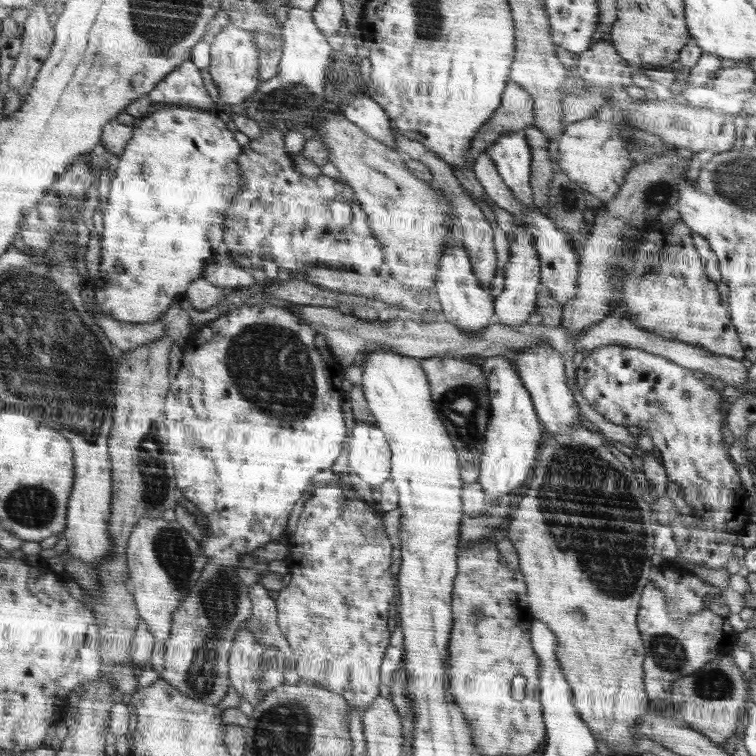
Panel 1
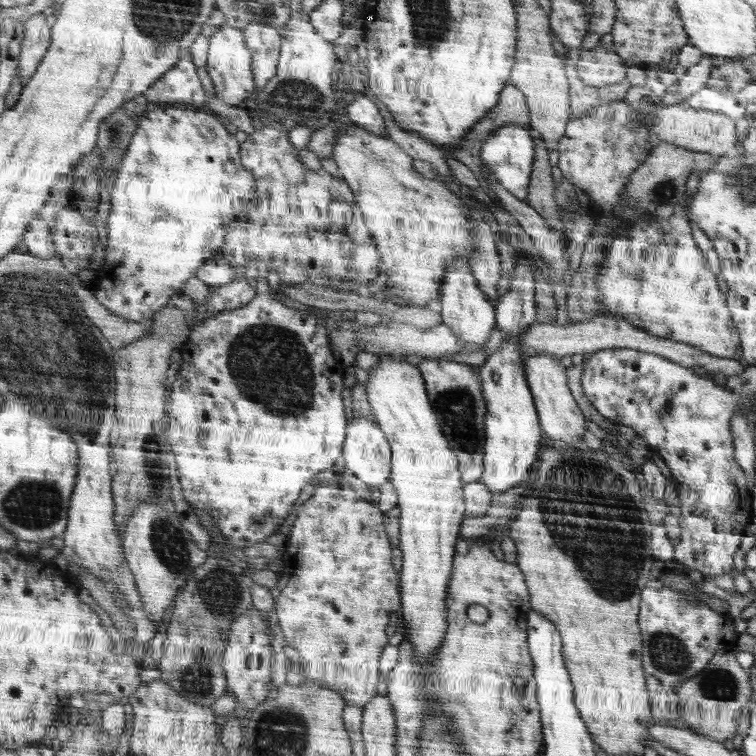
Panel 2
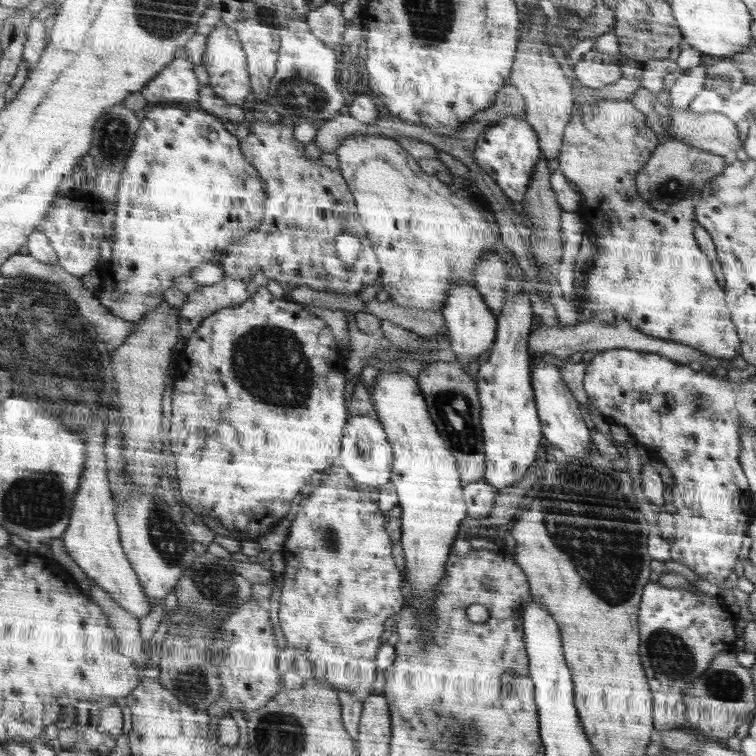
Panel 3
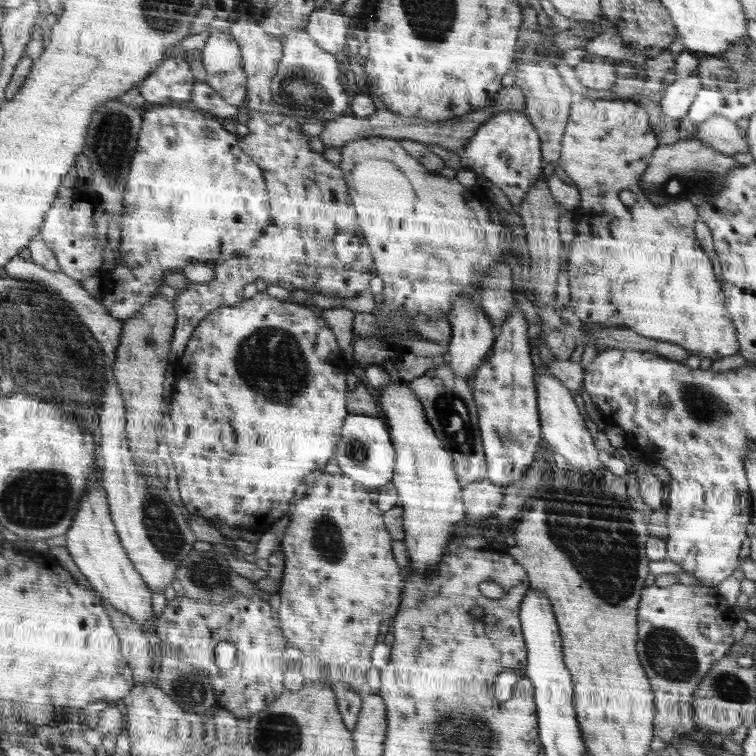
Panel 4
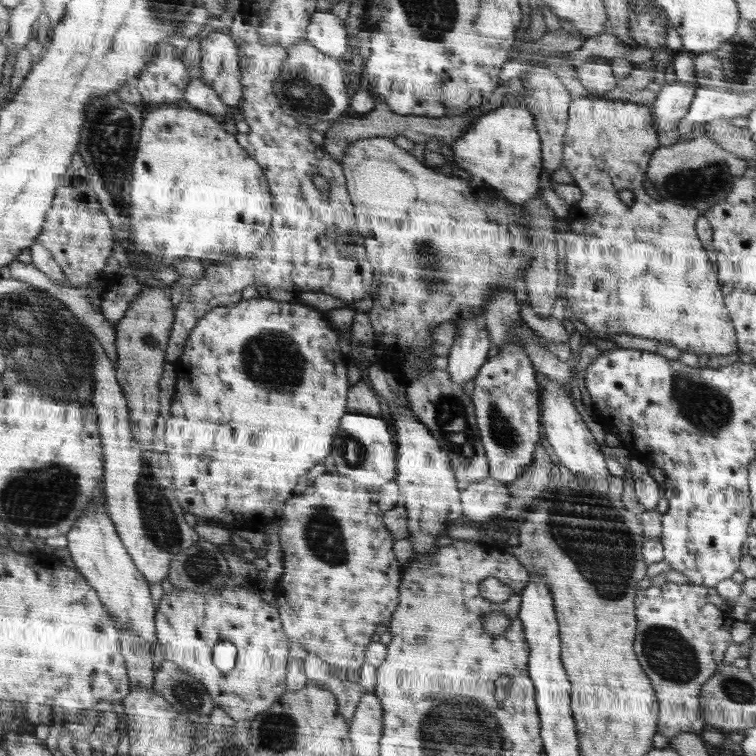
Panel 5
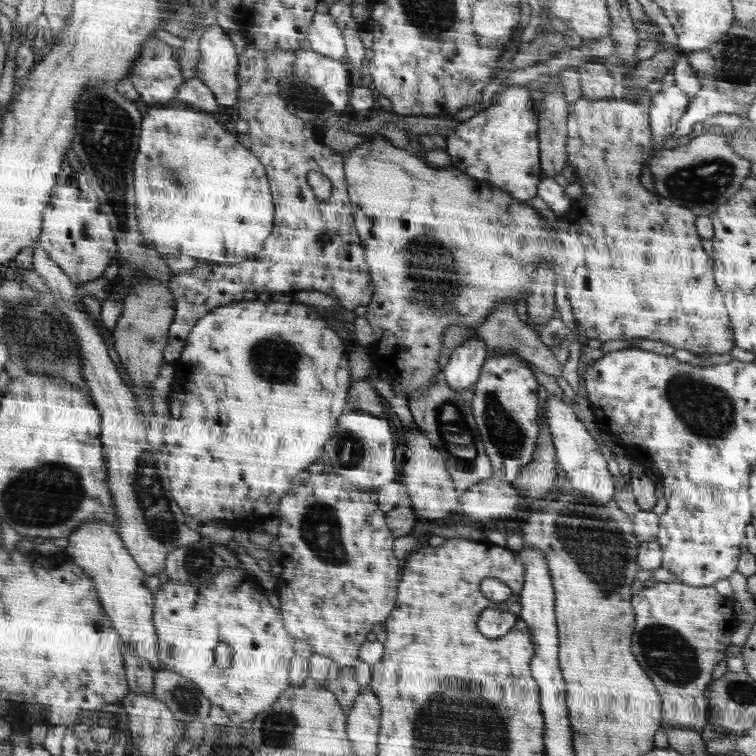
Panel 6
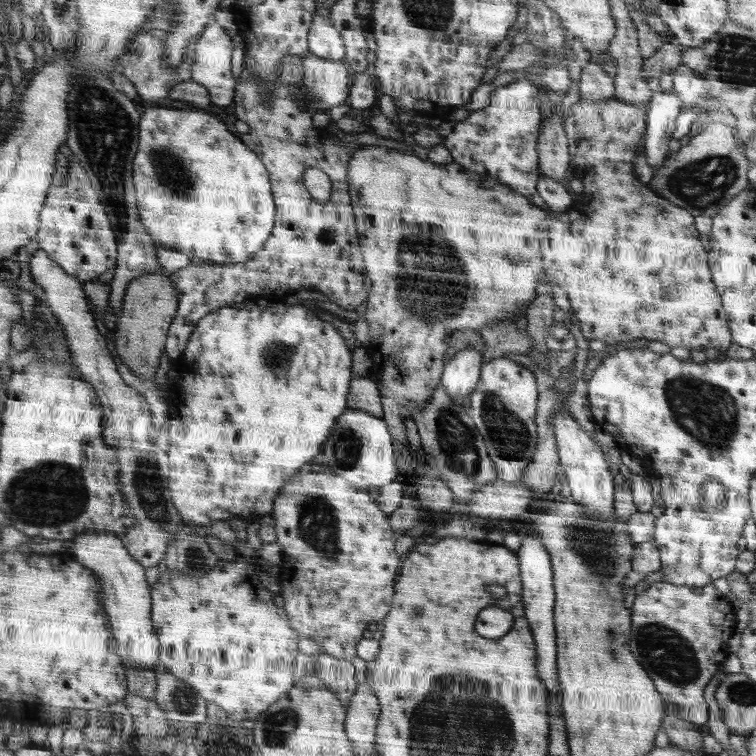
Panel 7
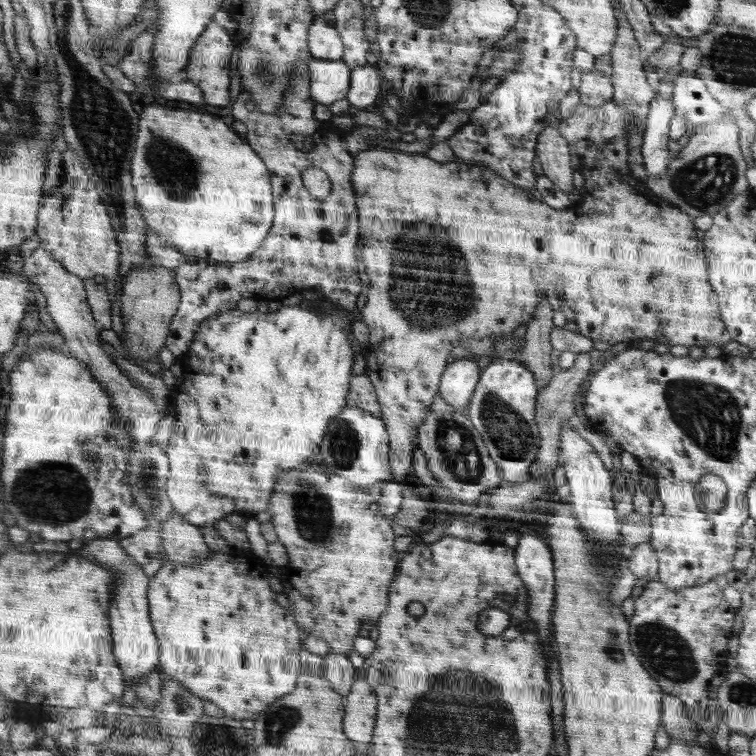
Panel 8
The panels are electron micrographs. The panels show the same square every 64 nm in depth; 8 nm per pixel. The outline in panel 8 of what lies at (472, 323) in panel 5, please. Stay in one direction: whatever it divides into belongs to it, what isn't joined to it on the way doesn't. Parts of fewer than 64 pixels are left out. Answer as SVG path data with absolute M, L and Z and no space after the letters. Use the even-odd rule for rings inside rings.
M478 356L462 357L450 364L442 374L440 394L444 402L454 406L454 410L466 411L470 398L481 378L477 364Z

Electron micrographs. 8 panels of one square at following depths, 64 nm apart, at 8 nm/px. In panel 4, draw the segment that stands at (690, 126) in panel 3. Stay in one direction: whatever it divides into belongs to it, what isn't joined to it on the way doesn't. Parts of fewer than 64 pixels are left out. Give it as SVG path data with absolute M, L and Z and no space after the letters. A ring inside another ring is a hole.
M724 116L706 118L702 124L694 126L691 130L692 133L696 132L694 138L700 139L702 143L724 154L734 155L738 152L748 152L746 132Z

